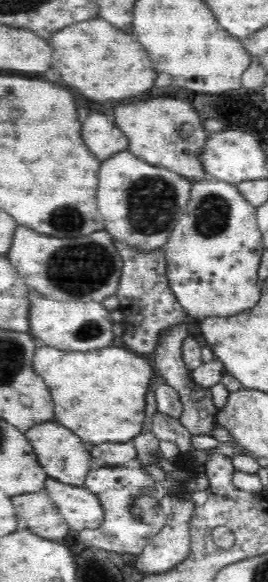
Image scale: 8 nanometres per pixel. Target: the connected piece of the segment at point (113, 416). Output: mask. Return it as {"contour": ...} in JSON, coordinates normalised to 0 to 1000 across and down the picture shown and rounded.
{"contour":[[[183,591],[131,598],[123,634],[160,648],[194,686],[198,723],[250,734],[328,765],[493,759],[541,734],[541,675],[597,653],[541,610],[455,596],[381,596],[340,603],[235,601]]]}

